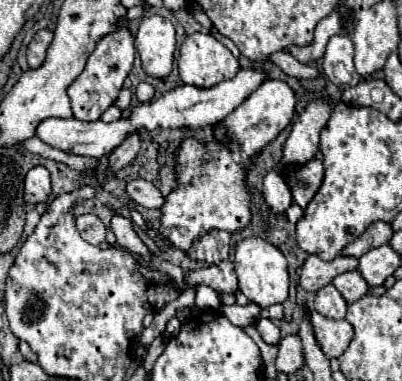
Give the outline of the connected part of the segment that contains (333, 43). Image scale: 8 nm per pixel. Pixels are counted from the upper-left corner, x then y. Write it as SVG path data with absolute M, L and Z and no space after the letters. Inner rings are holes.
M334 35L328 41L326 53L324 53L324 73L332 83L340 88L356 85L362 77L356 73L354 63L352 63L352 55L354 55L354 45L352 39L348 35ZM338 65L344 66L346 71L350 74L351 80L348 84L341 84L336 77L334 77L335 69Z

